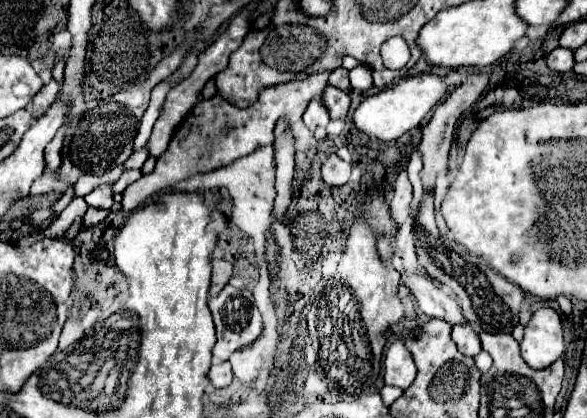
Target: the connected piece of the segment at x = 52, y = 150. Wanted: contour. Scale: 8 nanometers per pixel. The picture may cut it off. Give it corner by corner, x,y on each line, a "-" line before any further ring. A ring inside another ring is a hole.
67,123
57,131
53,141
45,149
45,163
47,163
45,173
47,175
57,173
57,169
61,167
61,147
63,147
63,139
65,139
65,127
67,127

